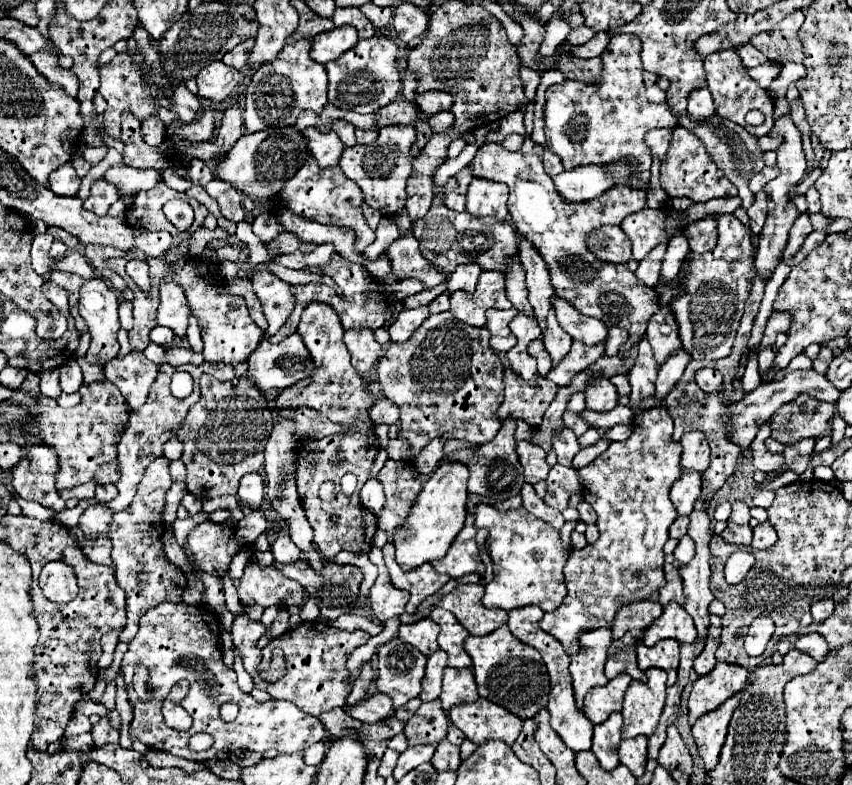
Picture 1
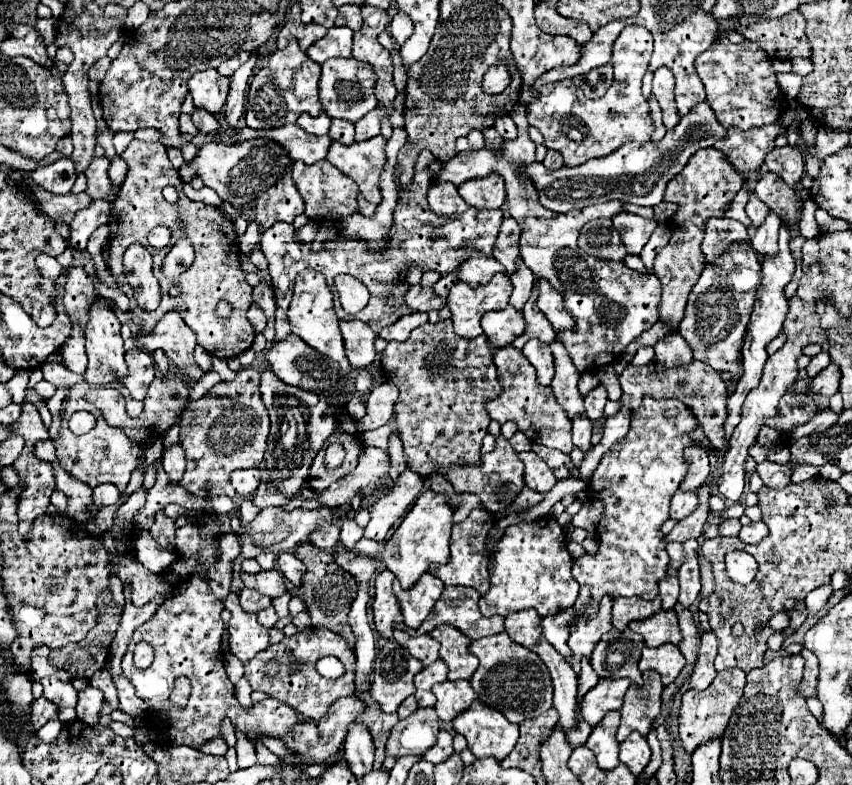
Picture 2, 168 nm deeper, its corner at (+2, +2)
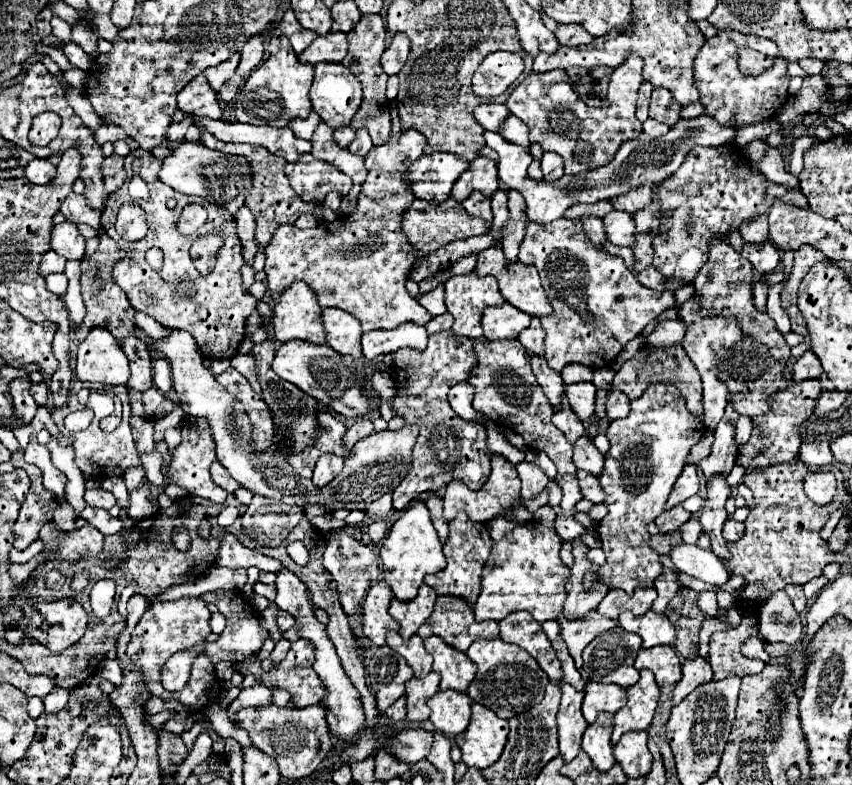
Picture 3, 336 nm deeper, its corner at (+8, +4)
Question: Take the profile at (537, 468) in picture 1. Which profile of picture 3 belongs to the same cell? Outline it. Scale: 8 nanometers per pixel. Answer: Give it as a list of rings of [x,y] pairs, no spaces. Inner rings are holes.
[[[522,461],[516,467],[516,471],[518,471],[518,477],[522,481],[522,497],[524,499],[538,497],[542,493],[542,489],[546,487],[546,483],[548,483],[548,477],[544,475],[544,471],[534,463]]]

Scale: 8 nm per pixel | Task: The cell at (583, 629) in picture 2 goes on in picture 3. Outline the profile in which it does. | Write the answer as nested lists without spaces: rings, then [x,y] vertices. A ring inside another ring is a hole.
[[[580,537],[572,539],[572,555],[574,555],[574,565],[570,569],[570,577],[566,581],[566,593],[568,593],[568,599],[566,599],[566,605],[564,605],[564,615],[568,619],[574,619],[574,617],[584,617],[590,609],[596,609],[598,603],[604,599],[604,595],[608,593],[610,587],[606,587],[604,583],[600,581],[594,581],[596,585],[592,585],[590,589],[584,587],[584,575],[588,571],[598,571],[598,565],[590,563],[586,553],[588,553],[588,545],[582,543]]]

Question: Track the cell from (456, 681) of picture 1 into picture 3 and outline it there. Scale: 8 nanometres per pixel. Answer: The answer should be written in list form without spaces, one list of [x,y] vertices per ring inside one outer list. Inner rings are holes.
[[[438,691],[428,701],[428,707],[432,709],[430,721],[446,735],[460,735],[470,723],[470,705],[472,699],[466,693],[460,695],[458,691]]]

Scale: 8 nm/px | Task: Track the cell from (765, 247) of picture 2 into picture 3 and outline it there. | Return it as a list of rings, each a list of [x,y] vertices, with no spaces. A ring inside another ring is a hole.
[[[746,243],[740,255],[752,263],[754,271],[760,277],[772,273],[778,267],[778,263],[780,263],[780,253],[778,253],[778,249],[772,243],[766,243],[762,249],[756,249],[756,247]]]

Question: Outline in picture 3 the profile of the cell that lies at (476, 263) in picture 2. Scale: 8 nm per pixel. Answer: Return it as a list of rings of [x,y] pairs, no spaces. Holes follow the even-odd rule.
[[[490,247],[482,253],[478,253],[478,263],[476,263],[476,273],[480,277],[484,275],[494,275],[500,283],[500,291],[502,291],[502,297],[514,305],[516,309],[528,313],[528,315],[534,315],[534,317],[540,317],[540,315],[548,315],[552,313],[552,305],[548,303],[548,297],[544,295],[544,289],[540,285],[540,277],[538,277],[538,271],[536,267],[532,265],[524,265],[520,261],[508,261],[502,253],[500,247]]]

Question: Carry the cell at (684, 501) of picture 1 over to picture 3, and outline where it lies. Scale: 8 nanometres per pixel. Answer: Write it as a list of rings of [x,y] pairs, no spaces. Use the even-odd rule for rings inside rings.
[[[680,505],[680,507],[672,507],[670,511],[664,511],[654,523],[658,525],[662,535],[670,535],[670,533],[676,533],[690,517],[692,515]]]

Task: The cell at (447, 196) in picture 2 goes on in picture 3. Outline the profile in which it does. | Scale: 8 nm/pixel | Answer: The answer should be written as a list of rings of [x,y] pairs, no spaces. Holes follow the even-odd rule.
[[[414,199],[410,203],[410,207],[404,211],[400,227],[402,227],[402,233],[406,235],[408,243],[412,245],[412,251],[418,257],[422,257],[422,255],[430,255],[430,253],[438,251],[440,247],[444,247],[450,241],[486,235],[486,233],[490,233],[492,223],[486,223],[480,217],[470,217],[456,199],[448,199],[448,201],[440,203],[440,207],[436,207],[436,203],[424,203],[420,199]]]

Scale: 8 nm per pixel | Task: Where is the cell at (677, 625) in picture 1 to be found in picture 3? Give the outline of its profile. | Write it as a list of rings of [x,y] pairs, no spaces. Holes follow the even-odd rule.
[[[648,611],[646,615],[636,617],[634,613],[622,613],[620,623],[624,631],[638,633],[644,641],[644,647],[656,647],[656,645],[670,645],[674,643],[676,631],[674,625],[668,621],[666,615],[658,615],[654,611]]]

